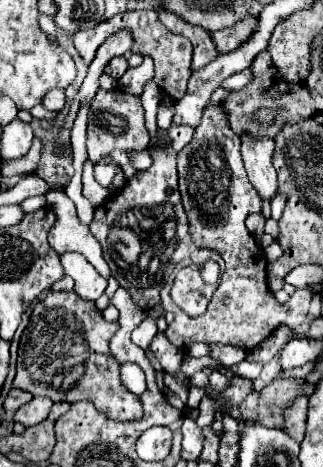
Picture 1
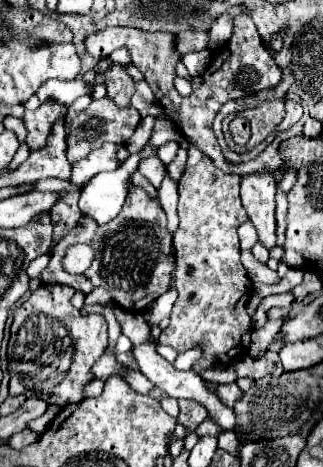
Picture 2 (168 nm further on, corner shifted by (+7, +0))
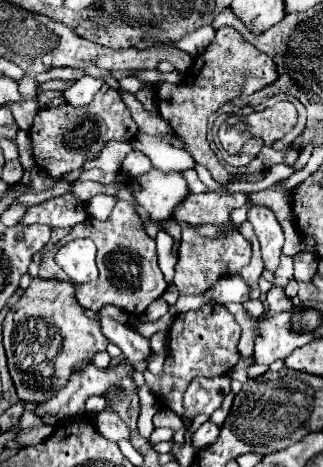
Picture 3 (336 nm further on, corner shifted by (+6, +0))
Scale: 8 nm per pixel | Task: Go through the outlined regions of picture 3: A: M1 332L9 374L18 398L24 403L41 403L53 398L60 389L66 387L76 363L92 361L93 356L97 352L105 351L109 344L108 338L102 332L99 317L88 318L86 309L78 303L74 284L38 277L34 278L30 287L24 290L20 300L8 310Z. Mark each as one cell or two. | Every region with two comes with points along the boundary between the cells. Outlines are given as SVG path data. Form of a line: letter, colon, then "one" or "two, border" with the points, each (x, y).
A: one

